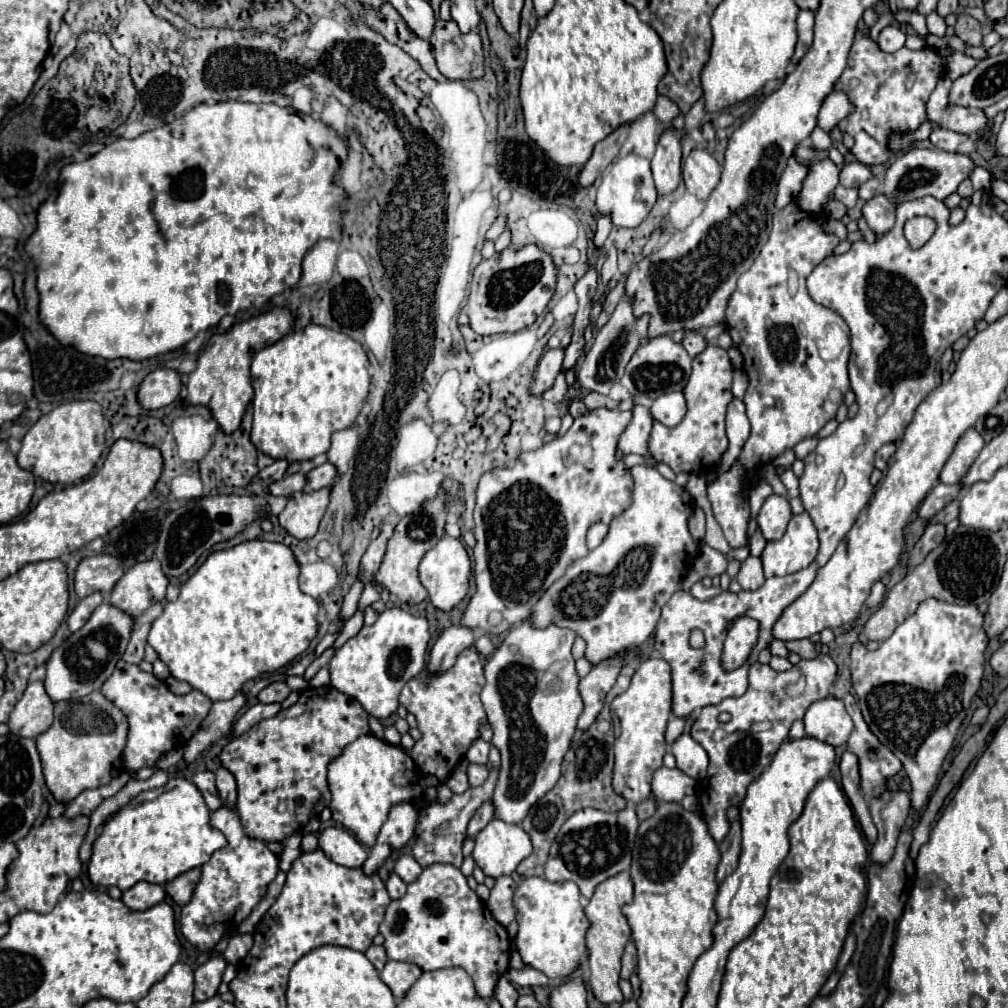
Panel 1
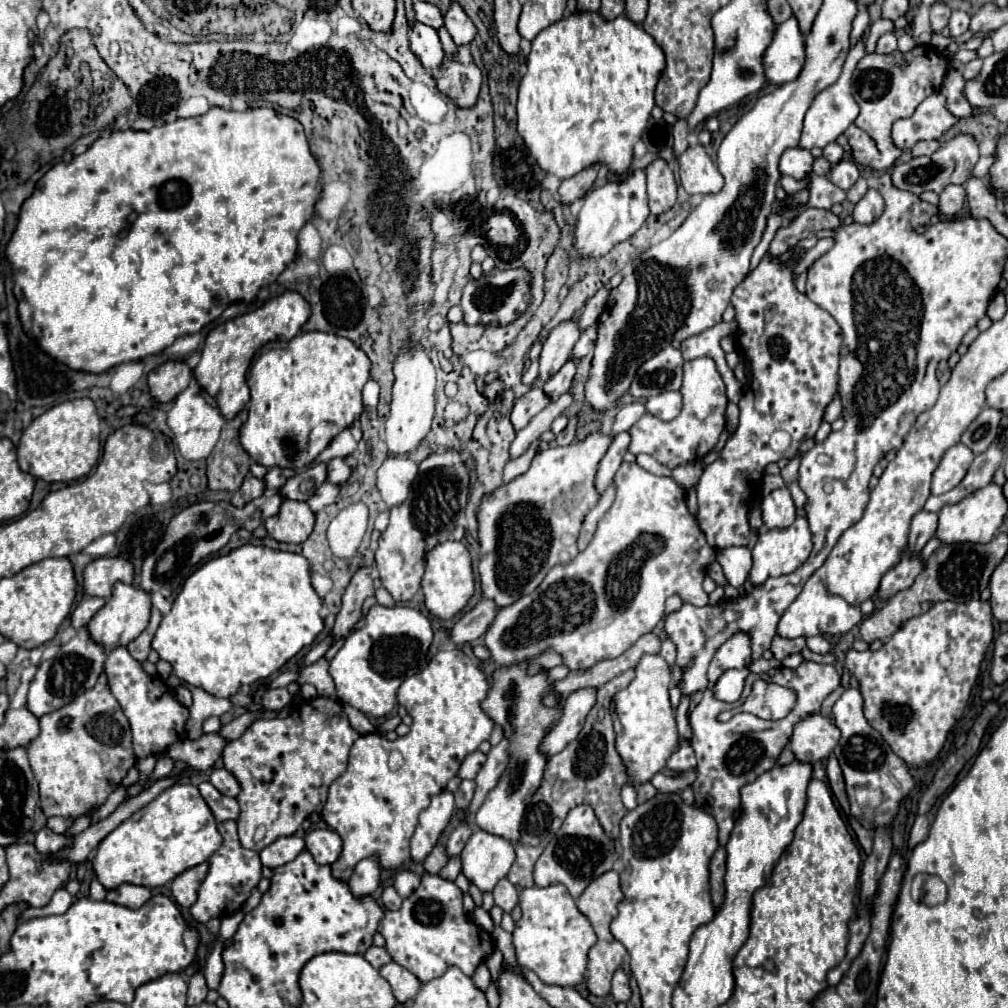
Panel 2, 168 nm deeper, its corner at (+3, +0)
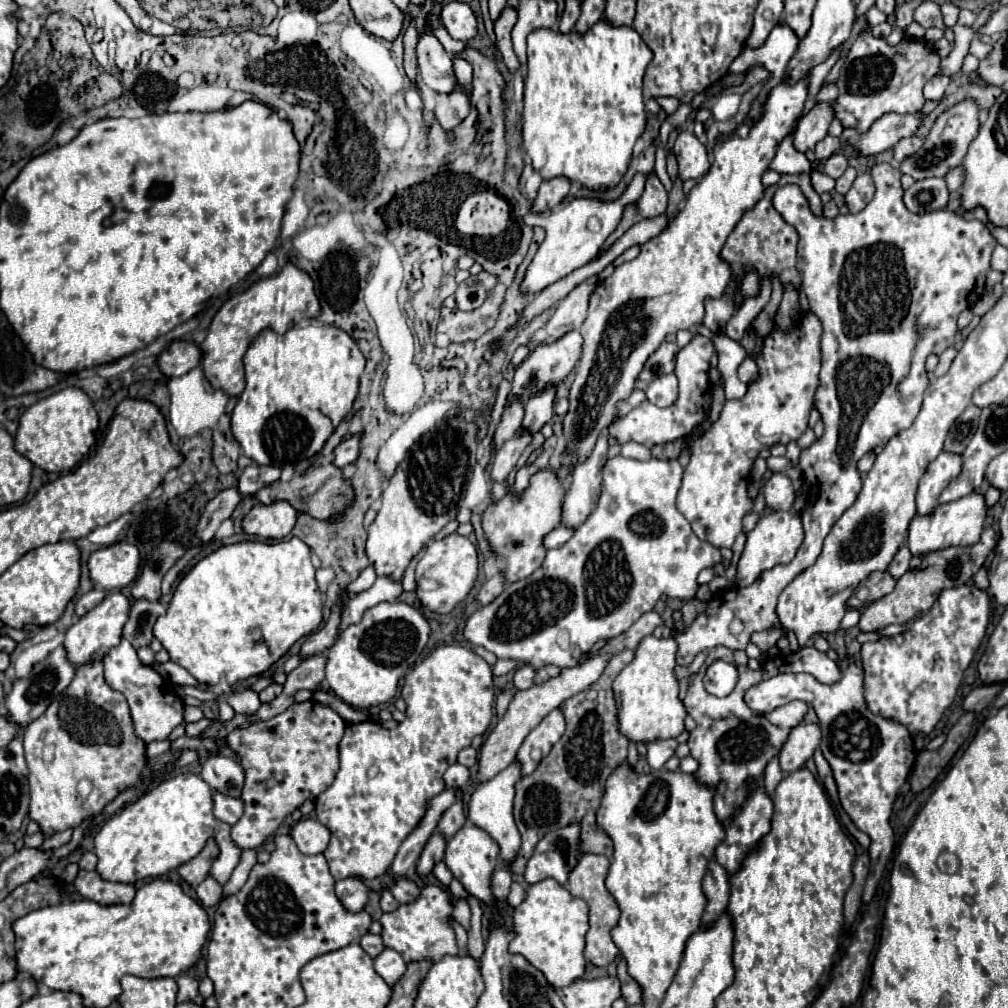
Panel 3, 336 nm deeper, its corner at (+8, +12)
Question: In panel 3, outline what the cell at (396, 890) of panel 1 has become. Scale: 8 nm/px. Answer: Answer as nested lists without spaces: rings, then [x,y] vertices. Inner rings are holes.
[[[382,890],[382,894],[380,894],[380,906],[382,906],[384,912],[392,912],[392,910],[398,908],[398,902],[396,902],[396,898],[392,896],[390,890]]]

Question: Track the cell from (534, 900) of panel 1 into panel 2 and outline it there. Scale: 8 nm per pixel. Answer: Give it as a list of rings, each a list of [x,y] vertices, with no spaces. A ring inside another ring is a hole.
[[[553,884],[547,888],[531,886],[519,896],[519,906],[523,910],[521,920],[515,924],[513,946],[517,954],[517,964],[523,970],[533,970],[543,984],[551,986],[577,986],[583,982],[587,952],[597,942],[597,936],[589,920],[579,912],[575,900],[563,884]]]

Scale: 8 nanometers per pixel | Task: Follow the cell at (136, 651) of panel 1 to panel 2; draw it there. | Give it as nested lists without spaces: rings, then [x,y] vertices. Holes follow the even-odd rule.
[[[153,606],[153,610],[151,610],[151,620],[149,620],[147,628],[145,628],[131,644],[127,644],[127,650],[129,650],[129,654],[131,654],[135,660],[139,660],[139,662],[145,662],[145,660],[147,660],[149,650],[151,650],[151,640],[153,640],[153,634],[155,634],[159,622],[161,622],[161,612]]]

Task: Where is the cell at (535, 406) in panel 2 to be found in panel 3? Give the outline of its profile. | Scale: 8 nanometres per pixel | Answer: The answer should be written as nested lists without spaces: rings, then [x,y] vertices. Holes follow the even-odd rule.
[[[512,394],[508,398],[502,420],[500,420],[500,424],[496,428],[496,434],[494,434],[496,448],[500,448],[508,438],[512,438],[512,434],[522,426],[522,418],[524,418],[524,400],[522,400],[522,396]]]

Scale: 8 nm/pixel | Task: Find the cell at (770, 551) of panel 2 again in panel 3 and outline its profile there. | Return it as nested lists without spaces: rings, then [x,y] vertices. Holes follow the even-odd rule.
[[[788,510],[788,512],[772,512],[772,514],[762,516],[758,520],[756,528],[752,532],[748,532],[744,552],[738,560],[736,584],[742,588],[750,586],[764,570],[768,570],[776,564],[788,564],[796,556],[796,550],[800,548],[802,540],[804,540],[804,530],[802,530],[802,520],[800,520],[798,512]]]

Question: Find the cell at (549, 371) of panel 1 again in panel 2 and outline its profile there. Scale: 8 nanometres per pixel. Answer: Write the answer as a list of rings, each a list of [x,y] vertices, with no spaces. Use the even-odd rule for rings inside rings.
[[[575,318],[561,322],[559,326],[555,326],[547,340],[543,342],[543,350],[541,350],[541,370],[539,370],[539,378],[541,382],[547,382],[553,374],[557,374],[557,370],[561,370],[561,366],[569,360],[571,350],[575,346],[575,342],[579,340],[581,330],[579,330],[579,322]]]

